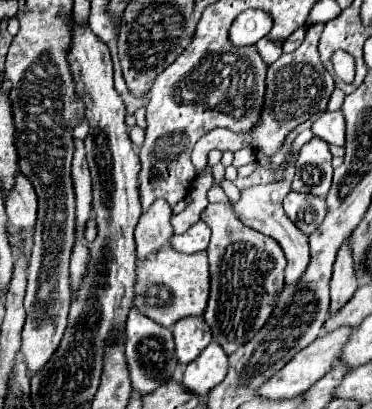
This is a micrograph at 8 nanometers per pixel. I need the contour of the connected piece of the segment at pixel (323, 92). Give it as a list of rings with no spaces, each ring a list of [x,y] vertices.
[[[312,24],[306,30],[306,38],[300,44],[300,48],[296,48],[292,54],[282,54],[274,64],[268,66],[268,76],[266,76],[266,104],[264,104],[264,112],[262,112],[262,122],[258,128],[252,130],[250,136],[240,136],[234,134],[230,130],[212,130],[210,134],[202,136],[202,140],[196,142],[196,148],[192,152],[192,164],[196,166],[196,172],[200,174],[206,164],[208,164],[208,152],[210,150],[240,150],[246,146],[254,146],[258,144],[260,150],[268,156],[276,154],[280,150],[280,146],[284,144],[286,136],[302,122],[306,122],[308,118],[320,114],[326,110],[328,100],[332,96],[334,90],[334,80],[330,76],[330,72],[324,68],[324,64],[320,62],[320,52],[318,52],[318,38],[322,32],[324,24]]]

